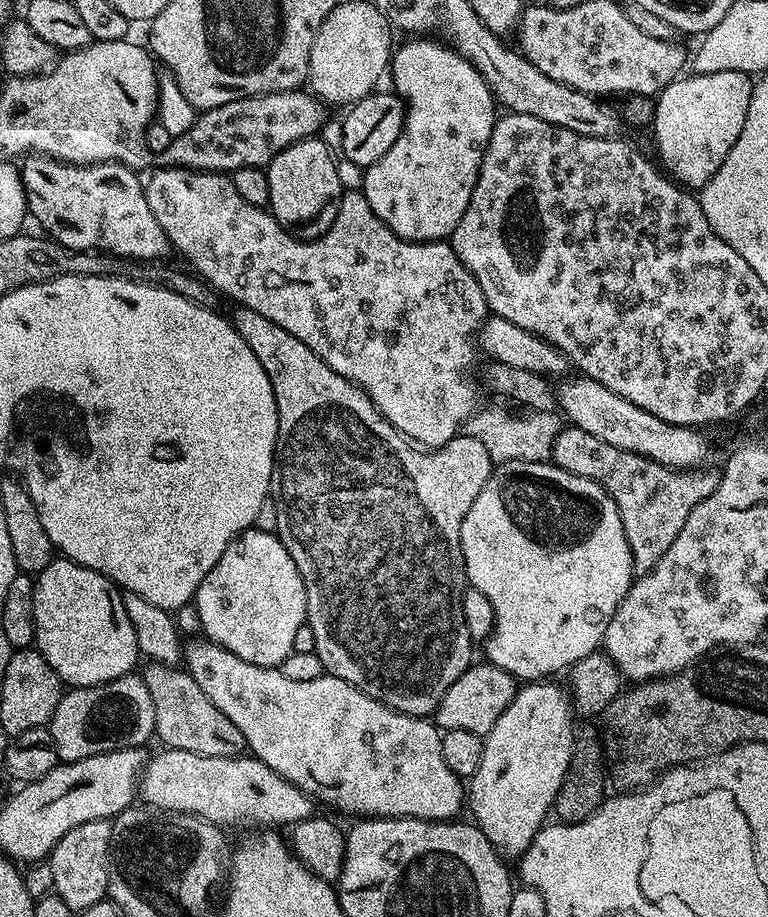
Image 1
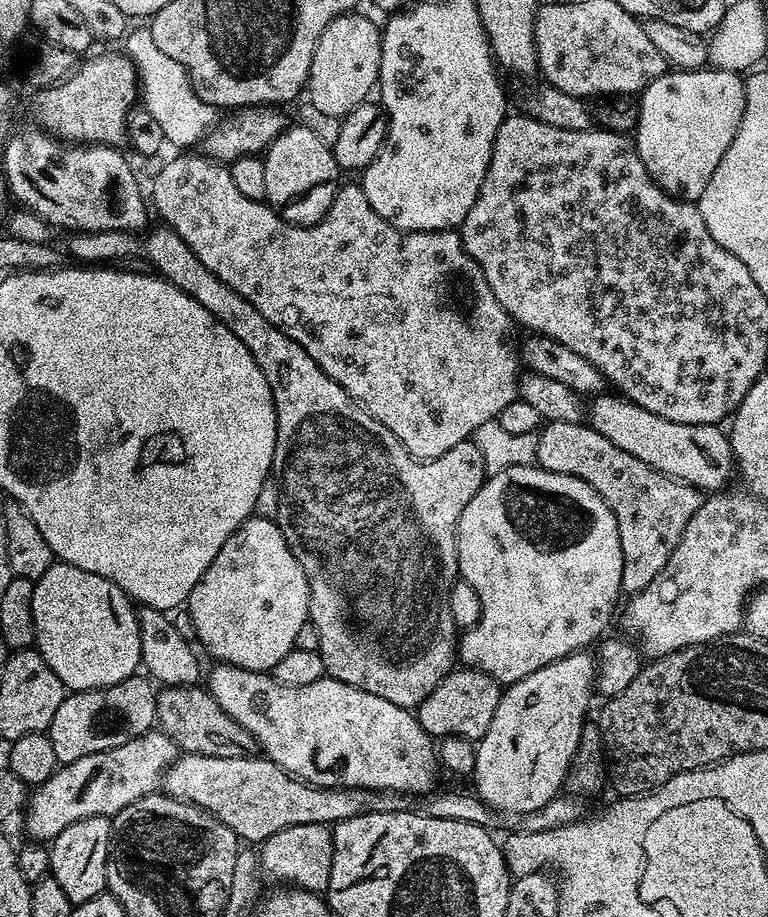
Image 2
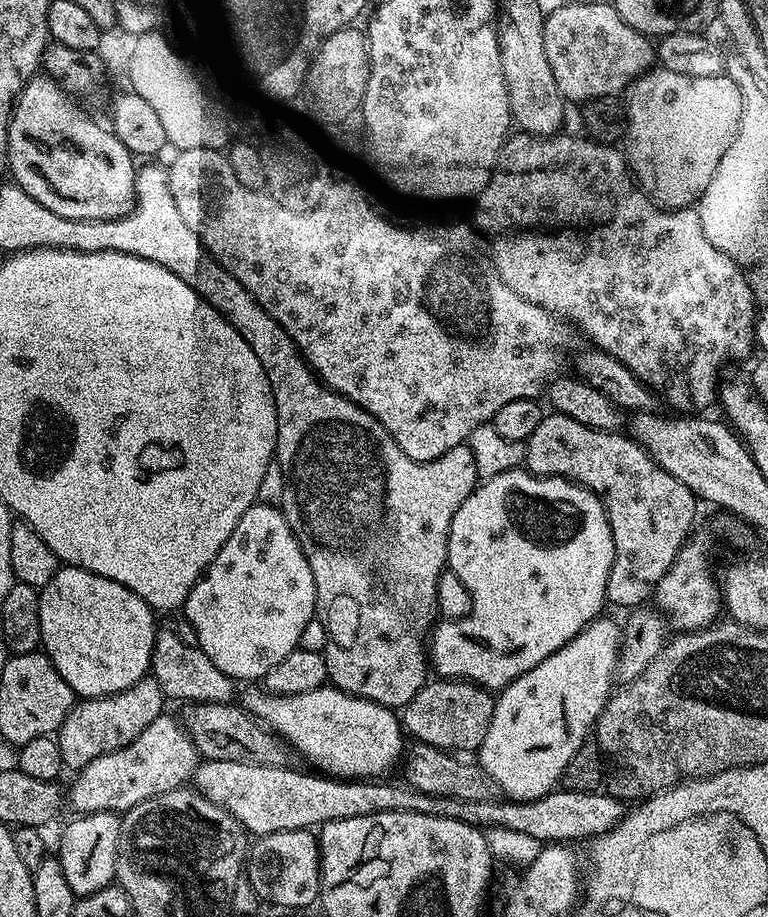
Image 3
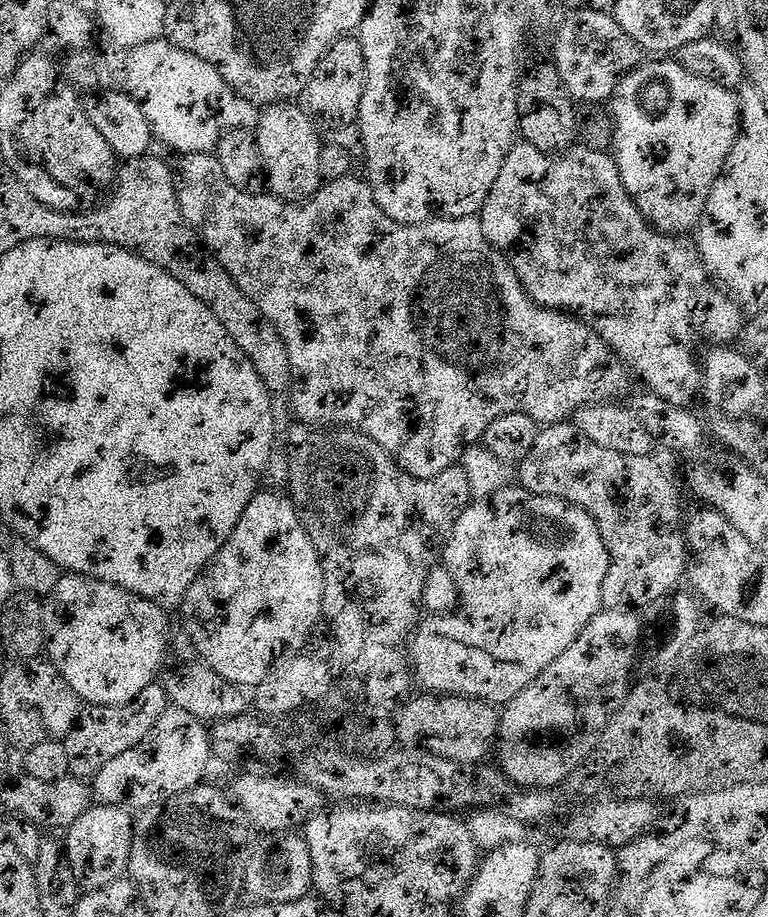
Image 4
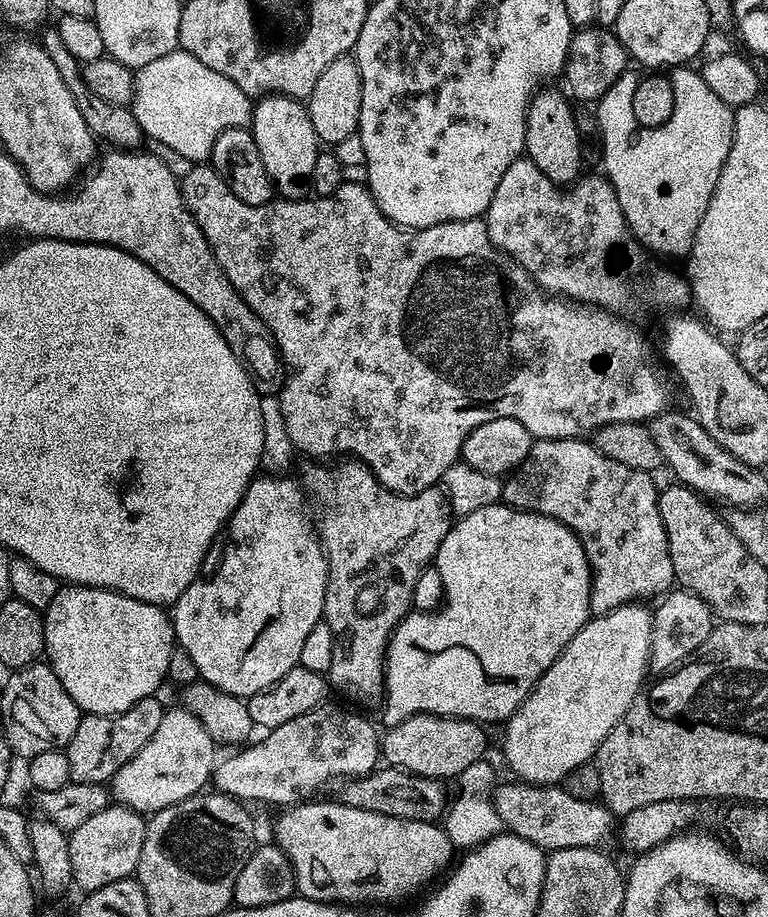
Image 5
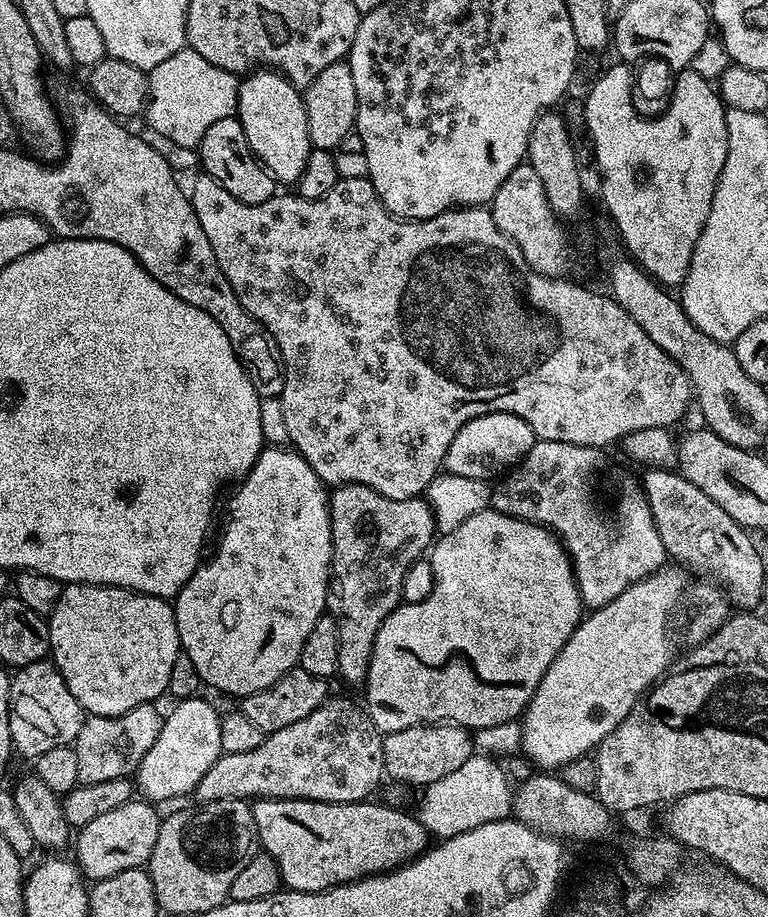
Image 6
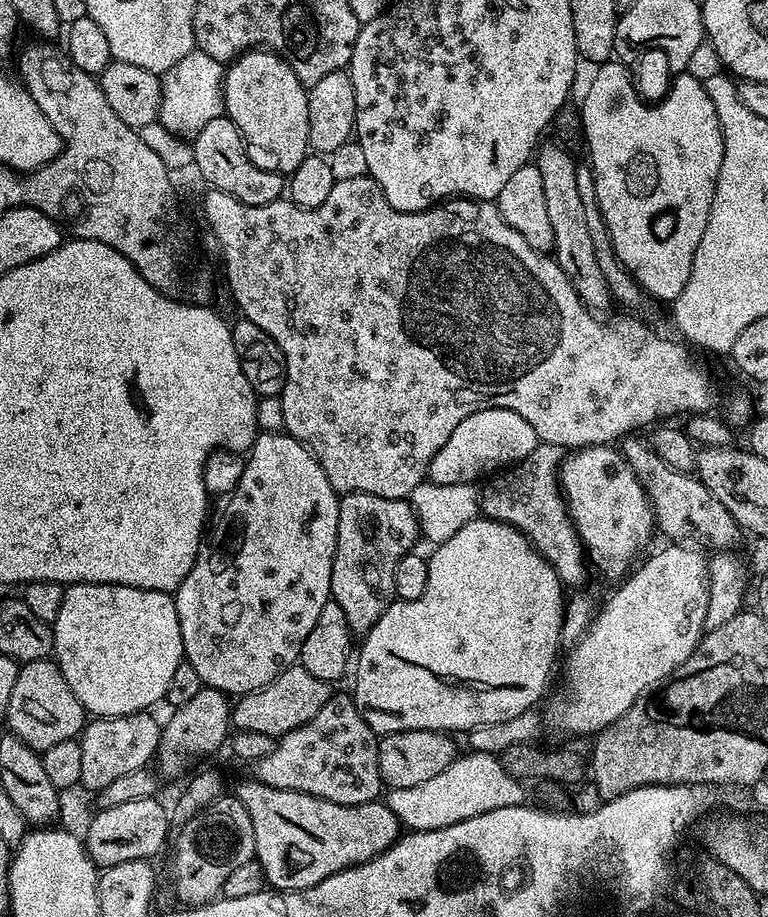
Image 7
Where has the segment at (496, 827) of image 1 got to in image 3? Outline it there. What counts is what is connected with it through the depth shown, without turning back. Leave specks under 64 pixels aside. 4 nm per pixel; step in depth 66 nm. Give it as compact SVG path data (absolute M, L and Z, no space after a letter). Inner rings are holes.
M597 618L588 625L584 631L579 632L572 641L566 646L562 646L554 654L550 654L550 658L546 658L542 662L538 662L538 666L534 666L526 674L522 674L514 682L510 682L495 697L496 705L494 706L494 714L490 718L490 730L486 730L486 738L480 743L478 749L478 763L484 769L485 774L495 787L501 788L503 795L513 802L523 802L525 800L541 800L547 796L549 792L557 787L556 784L565 779L570 762L574 758L574 754L584 744L589 743L590 733L595 729L596 719L602 714L602 710L608 705L609 696L613 695L612 676L617 675L618 665L620 663L620 646L622 643L621 625L616 625L612 620L604 620L605 618Z

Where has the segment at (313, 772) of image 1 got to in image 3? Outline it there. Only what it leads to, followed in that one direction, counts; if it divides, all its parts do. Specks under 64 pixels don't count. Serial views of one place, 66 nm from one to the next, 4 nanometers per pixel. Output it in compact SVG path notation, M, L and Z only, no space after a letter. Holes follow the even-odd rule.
M256 686L249 688L252 689L242 701L244 711L275 732L299 759L301 756L306 763L313 764L308 766L323 775L341 780L384 778L405 755L406 733L401 717L393 709L361 696L351 696L335 686L294 696L277 696Z

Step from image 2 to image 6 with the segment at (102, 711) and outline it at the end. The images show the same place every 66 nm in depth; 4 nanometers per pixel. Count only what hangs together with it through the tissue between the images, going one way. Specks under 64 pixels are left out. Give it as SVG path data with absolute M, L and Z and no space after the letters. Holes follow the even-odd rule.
M155 703L134 706L126 714L117 716L88 716L74 745L78 754L78 778L80 784L110 782L110 778L131 777L139 768L146 750L154 746L158 730L162 730L164 716Z

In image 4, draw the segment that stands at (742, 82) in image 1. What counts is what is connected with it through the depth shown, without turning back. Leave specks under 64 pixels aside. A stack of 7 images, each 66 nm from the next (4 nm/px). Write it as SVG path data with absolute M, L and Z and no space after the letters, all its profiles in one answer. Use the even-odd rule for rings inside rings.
M652 58L649 60L652 60L649 64L647 62L637 64L635 68L631 68L628 73L616 81L616 88L610 97L610 111L612 114L612 147L610 151L616 157L618 174L622 178L622 186L626 186L626 194L630 194L634 206L647 218L648 223L660 232L688 234L700 223L700 215L704 209L706 198L710 194L714 182L719 178L721 172L724 171L724 163L727 162L730 150L736 141L736 136L740 133L740 102L737 93L733 89L726 86L718 86L718 82L710 82L698 74L690 74L690 70L683 68L675 58ZM647 80L661 80L668 87L668 105L657 116L647 116L644 113L643 106L640 105L640 87Z

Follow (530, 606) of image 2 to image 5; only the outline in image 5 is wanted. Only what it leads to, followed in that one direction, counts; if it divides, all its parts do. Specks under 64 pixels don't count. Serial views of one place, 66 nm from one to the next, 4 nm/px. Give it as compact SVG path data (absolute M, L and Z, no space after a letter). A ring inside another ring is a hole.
M497 502L482 506L480 510L474 510L470 514L459 517L453 523L446 538L442 538L442 546L438 546L434 567L438 570L438 574L442 574L442 586L444 587L442 606L431 610L409 611L388 640L388 652L384 656L384 695L382 697L385 725L397 724L419 712L461 716L466 720L483 722L488 726L491 726L495 720L507 722L520 709L522 701L531 694L532 688L540 681L545 670L560 657L564 647L574 638L574 634L578 634L578 630L582 630L582 626L590 619L592 566L588 563L584 544L568 525L556 520L553 516L529 510L524 506Z

